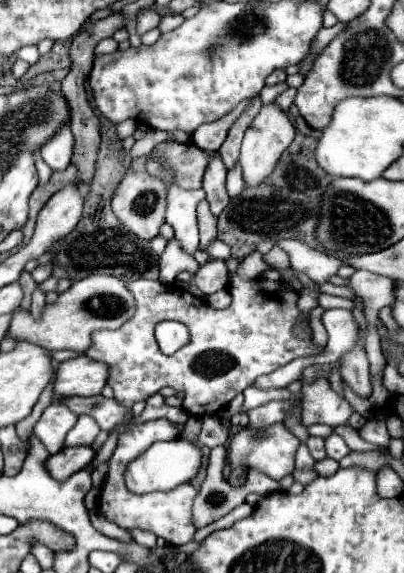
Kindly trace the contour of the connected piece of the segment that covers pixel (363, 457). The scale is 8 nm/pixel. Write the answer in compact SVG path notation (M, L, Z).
M370 450L370 452L350 452L346 458L340 460L342 468L350 466L362 466L368 470L380 470L382 466L388 466L388 450Z

